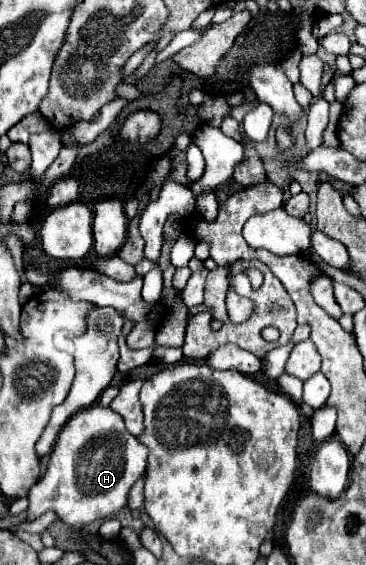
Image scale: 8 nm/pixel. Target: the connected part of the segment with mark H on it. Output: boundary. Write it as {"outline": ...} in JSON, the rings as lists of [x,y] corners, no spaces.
{"outline":[[[91,406],[75,414],[61,430],[45,476],[27,494],[29,518],[53,510],[71,530],[85,530],[107,516],[115,518],[129,498],[131,486],[147,468],[147,448],[127,432],[123,418],[109,408]]]}

